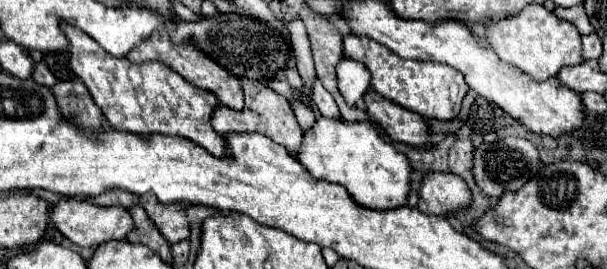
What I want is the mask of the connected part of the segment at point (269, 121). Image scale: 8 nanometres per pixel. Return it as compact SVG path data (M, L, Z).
M239 79L239 85L243 87L243 93L245 93L245 107L243 111L231 111L223 105L219 105L213 115L211 115L211 125L213 129L219 133L219 135L227 135L227 133L251 133L251 131L257 131L257 133L263 133L267 135L269 139L273 139L275 143L283 145L291 155L297 155L299 151L299 145L301 145L301 127L297 125L297 119L289 107L289 101L275 93L273 89L269 89L267 85L263 83L251 83L251 79Z

